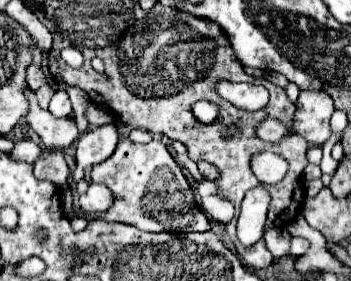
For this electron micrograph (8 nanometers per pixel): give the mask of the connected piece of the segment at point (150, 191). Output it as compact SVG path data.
M122 139L114 155L106 163L92 167L91 181L95 183L95 180L102 181L106 187L110 187L112 193L116 193L112 207L102 215L102 219L106 221L128 223L138 227L140 231L190 233L210 229L210 221L194 201L188 179L182 175L180 167L158 139L150 141L148 145L136 145L130 143L130 139Z

